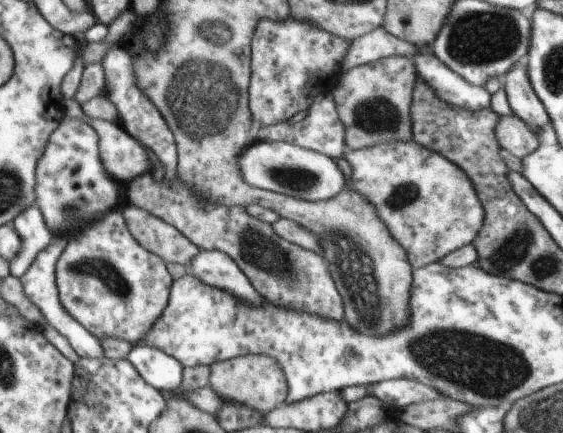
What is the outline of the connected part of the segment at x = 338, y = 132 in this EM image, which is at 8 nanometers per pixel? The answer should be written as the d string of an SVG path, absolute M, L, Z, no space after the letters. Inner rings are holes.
M330 91L320 93L313 98L313 103L308 107L308 114L301 121L292 123L291 120L284 120L269 126L259 126L255 130L256 141L286 142L301 148L314 150L328 157L340 158L344 149L345 129L342 129L339 117L336 117L334 103Z

